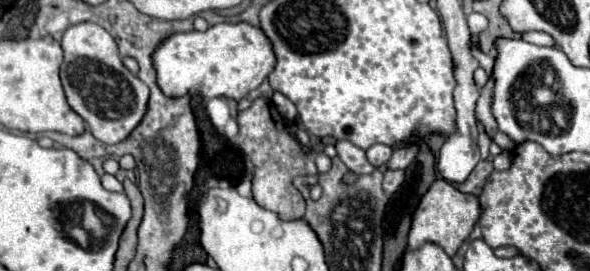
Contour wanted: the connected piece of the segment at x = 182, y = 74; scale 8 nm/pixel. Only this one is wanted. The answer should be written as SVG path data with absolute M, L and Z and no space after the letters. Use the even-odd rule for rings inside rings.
M221 22L205 32L191 30L169 36L155 50L153 64L157 70L157 84L167 96L183 96L197 90L207 100L215 96L241 100L269 76L277 58L271 40L261 28L247 22Z

